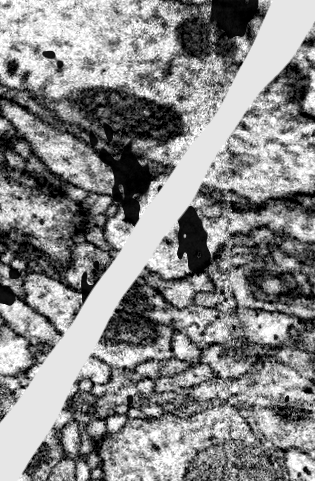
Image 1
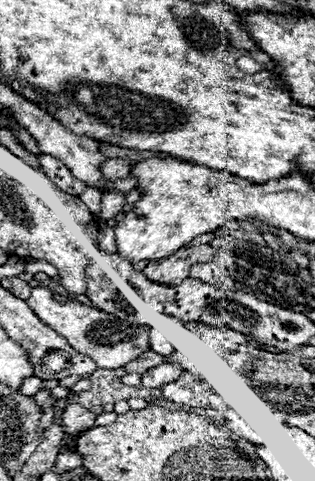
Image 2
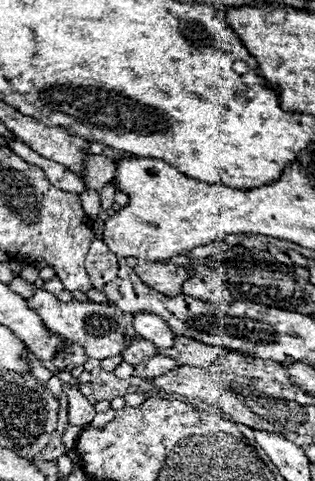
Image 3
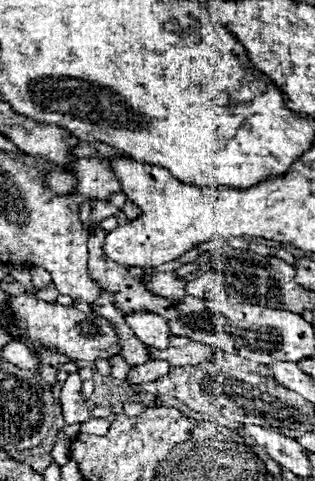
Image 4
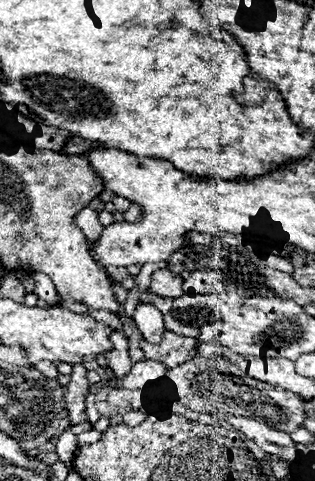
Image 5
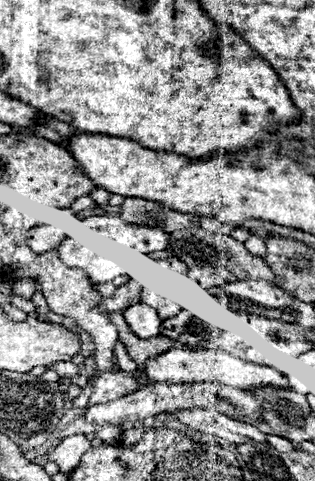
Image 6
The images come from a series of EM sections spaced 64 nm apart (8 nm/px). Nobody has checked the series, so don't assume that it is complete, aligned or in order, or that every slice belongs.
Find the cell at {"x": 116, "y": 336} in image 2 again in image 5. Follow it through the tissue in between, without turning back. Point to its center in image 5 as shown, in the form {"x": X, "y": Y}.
{"x": 52, "y": 334}

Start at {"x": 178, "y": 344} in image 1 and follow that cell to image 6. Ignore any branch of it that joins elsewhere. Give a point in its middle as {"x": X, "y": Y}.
{"x": 143, "y": 321}

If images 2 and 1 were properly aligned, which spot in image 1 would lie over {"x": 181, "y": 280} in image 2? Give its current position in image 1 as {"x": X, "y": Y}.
{"x": 188, "y": 304}

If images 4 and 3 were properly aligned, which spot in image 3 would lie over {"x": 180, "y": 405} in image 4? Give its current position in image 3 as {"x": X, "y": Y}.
{"x": 182, "y": 402}

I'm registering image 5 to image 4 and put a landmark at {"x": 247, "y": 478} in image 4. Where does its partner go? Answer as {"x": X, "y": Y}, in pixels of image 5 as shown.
{"x": 247, "y": 477}

